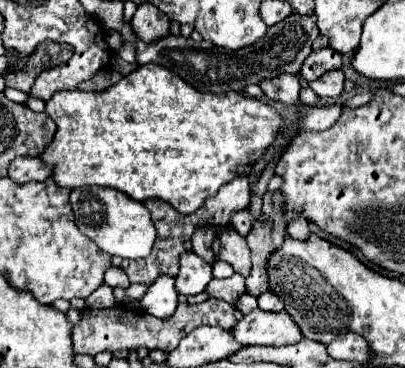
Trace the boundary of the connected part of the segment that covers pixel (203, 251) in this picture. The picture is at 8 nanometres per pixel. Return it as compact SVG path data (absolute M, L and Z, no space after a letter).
M199 228L195 234L193 234L193 252L197 256L201 256L203 260L207 260L207 264L215 264L217 256L213 254L211 250L211 244L217 236L217 228Z

